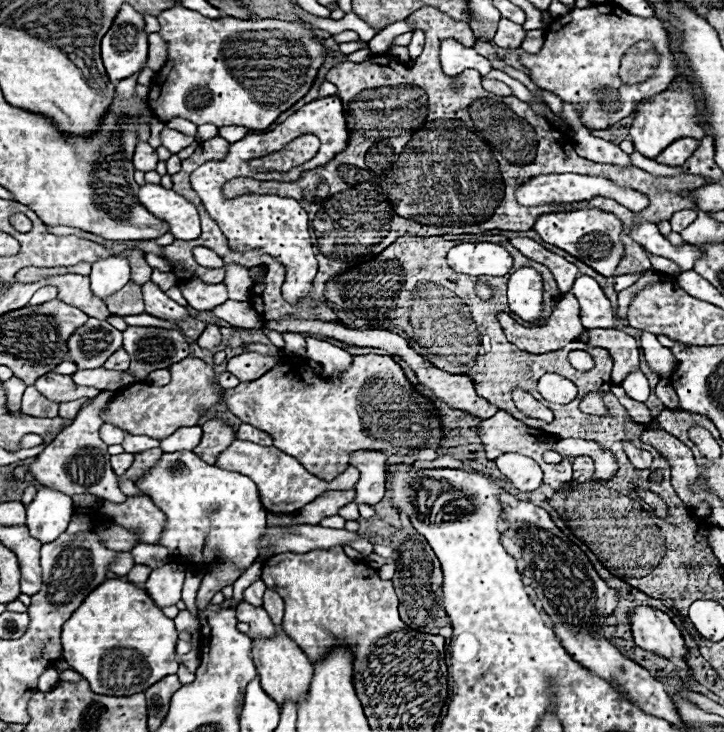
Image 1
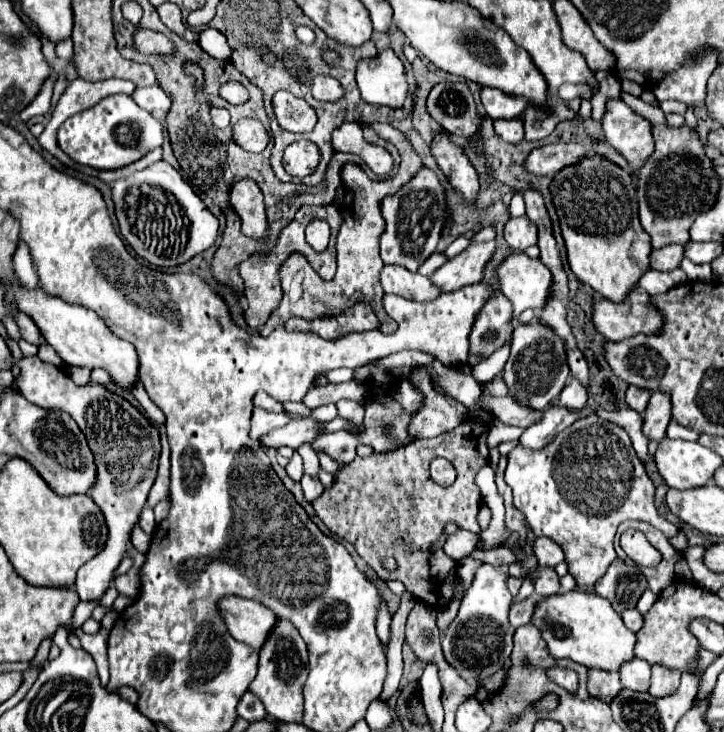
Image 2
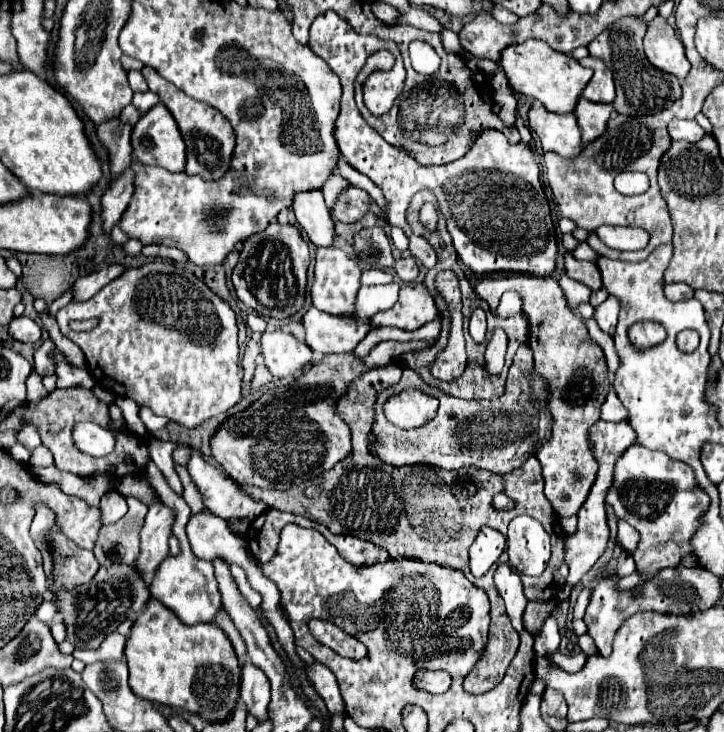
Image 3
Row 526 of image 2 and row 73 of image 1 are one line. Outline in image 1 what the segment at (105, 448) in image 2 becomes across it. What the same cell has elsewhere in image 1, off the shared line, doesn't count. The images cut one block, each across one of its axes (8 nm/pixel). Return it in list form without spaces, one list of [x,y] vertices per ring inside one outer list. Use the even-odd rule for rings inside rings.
[[[122,6],[102,38],[102,60],[110,80],[122,80],[144,68],[148,56],[146,48],[144,18],[130,6]]]

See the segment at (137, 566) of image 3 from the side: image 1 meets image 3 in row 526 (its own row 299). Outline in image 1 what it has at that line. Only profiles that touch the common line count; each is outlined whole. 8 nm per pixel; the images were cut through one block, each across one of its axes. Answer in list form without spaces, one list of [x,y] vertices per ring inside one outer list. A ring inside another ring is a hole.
[[[154,282],[142,284],[142,298],[146,304],[146,312],[164,320],[184,320],[188,318],[188,310],[174,300],[170,300]]]

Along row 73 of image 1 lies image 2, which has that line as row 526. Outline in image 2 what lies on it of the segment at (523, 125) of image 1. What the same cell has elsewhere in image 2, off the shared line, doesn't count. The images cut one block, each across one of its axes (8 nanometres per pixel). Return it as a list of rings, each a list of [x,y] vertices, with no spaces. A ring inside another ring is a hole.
[[[468,418],[454,430],[432,440],[416,440],[400,450],[376,453],[361,458],[356,456],[340,470],[334,486],[312,502],[316,514],[332,530],[332,534],[356,546],[362,560],[372,566],[382,580],[402,580],[414,598],[428,594],[420,582],[426,572],[448,572],[450,580],[456,576],[456,562],[444,552],[430,552],[428,546],[440,534],[446,522],[456,522],[466,530],[476,532],[476,514],[482,502],[480,490],[474,484],[476,472],[488,462],[486,446],[488,426]],[[434,456],[446,456],[456,468],[456,484],[442,488],[428,478],[428,464]],[[394,556],[398,568],[386,570],[382,560]]]

